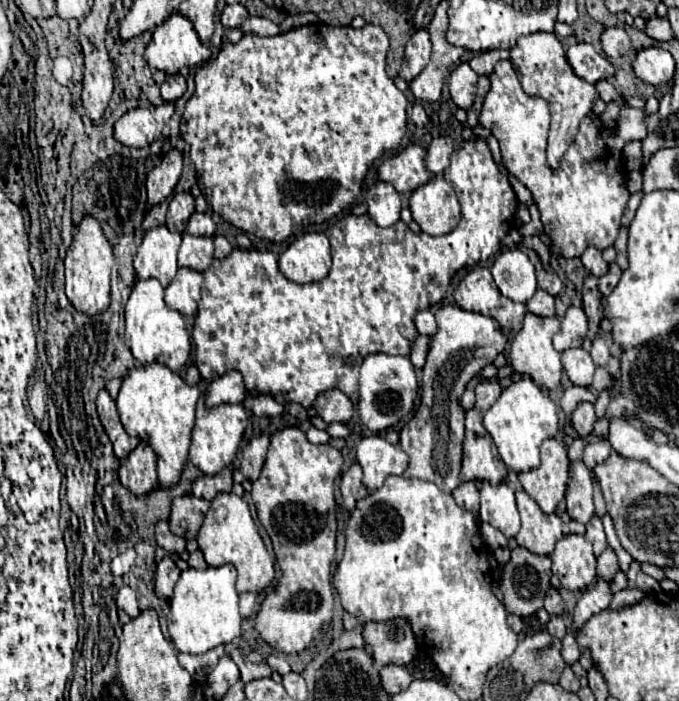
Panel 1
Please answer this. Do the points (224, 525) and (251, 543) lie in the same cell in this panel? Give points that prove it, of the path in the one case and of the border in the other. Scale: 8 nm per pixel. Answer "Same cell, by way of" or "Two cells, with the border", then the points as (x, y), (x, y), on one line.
Same cell, by way of (237, 533)

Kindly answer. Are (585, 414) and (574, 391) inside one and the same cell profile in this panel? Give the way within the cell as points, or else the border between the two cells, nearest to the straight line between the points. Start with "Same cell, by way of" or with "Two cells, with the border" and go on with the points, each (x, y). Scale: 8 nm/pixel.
Two cells, with the border (569, 419), (573, 415), (573, 412), (577, 409), (577, 406), (579, 406), (580, 403), (590, 402), (591, 404), (595, 405)

